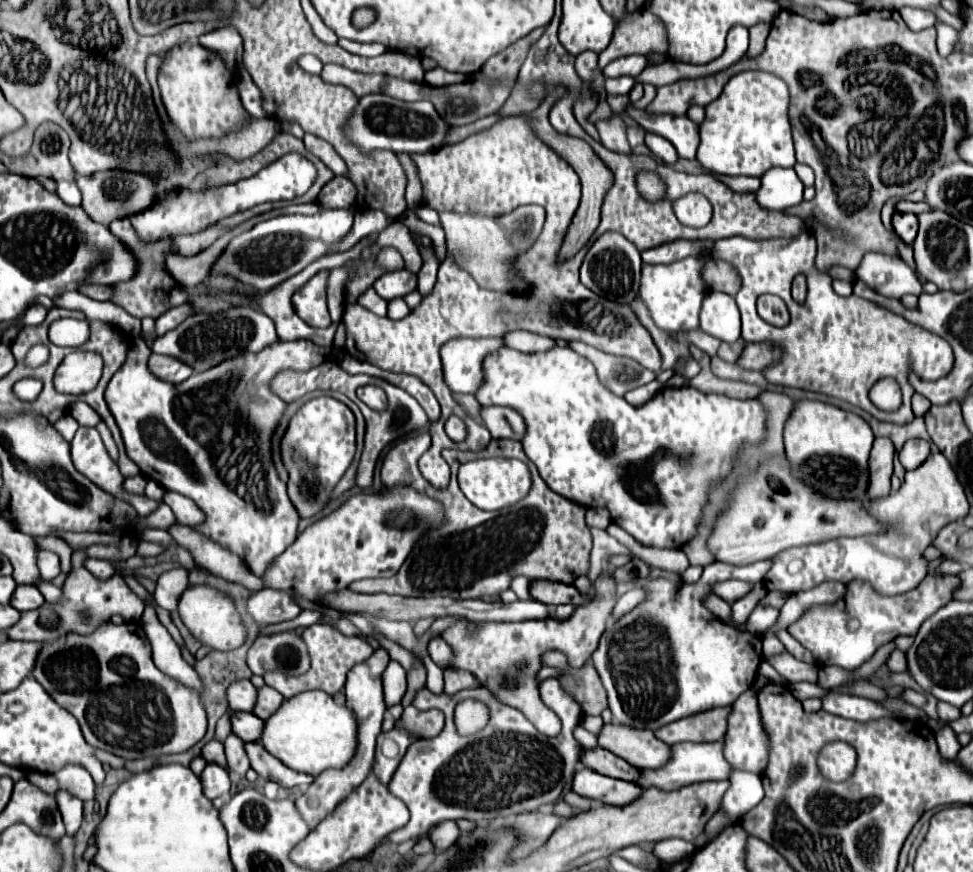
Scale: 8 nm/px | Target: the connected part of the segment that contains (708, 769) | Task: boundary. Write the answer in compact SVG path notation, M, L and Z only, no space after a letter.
M682 742L672 746L674 748L674 760L666 764L666 768L658 768L658 772L646 772L646 780L642 780L642 788L656 786L662 790L678 790L682 786L694 784L694 782L706 782L706 780L728 780L734 772L734 766L724 756L724 744L694 744L694 742Z

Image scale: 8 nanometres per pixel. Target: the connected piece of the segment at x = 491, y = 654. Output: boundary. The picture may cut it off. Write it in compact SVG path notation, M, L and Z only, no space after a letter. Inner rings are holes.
M600 576L594 584L594 600L584 608L576 608L574 614L564 622L554 618L522 622L470 622L466 618L458 618L440 634L452 648L452 658L446 668L470 672L480 686L488 688L502 704L522 710L542 734L558 736L560 718L544 706L538 692L536 676L542 668L542 656L548 650L556 650L568 658L570 668L582 668L598 646L598 640L606 628L606 620L612 614L616 604L614 588L616 582L612 576ZM470 624L476 624L474 632L470 632Z

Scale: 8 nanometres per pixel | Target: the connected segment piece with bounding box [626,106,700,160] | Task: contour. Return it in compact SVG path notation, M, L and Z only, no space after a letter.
M628 106L626 114L636 120L646 132L658 134L672 142L678 150L680 158L696 158L696 150L700 144L698 124L694 124L688 116L668 116L668 114L650 114L646 110L638 110Z

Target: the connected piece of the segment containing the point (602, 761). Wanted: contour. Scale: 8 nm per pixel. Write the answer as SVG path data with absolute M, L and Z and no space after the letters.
M596 748L594 752L586 752L586 756L582 756L582 764L596 770L598 774L626 780L626 782L638 782L638 778L642 776L642 772L638 768L634 768L626 760L614 756L612 752L606 752L604 748Z

